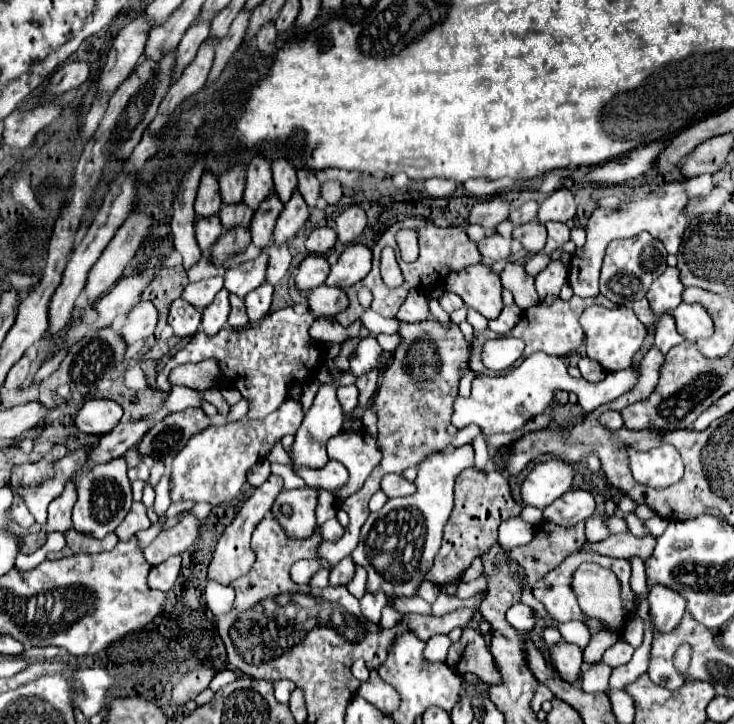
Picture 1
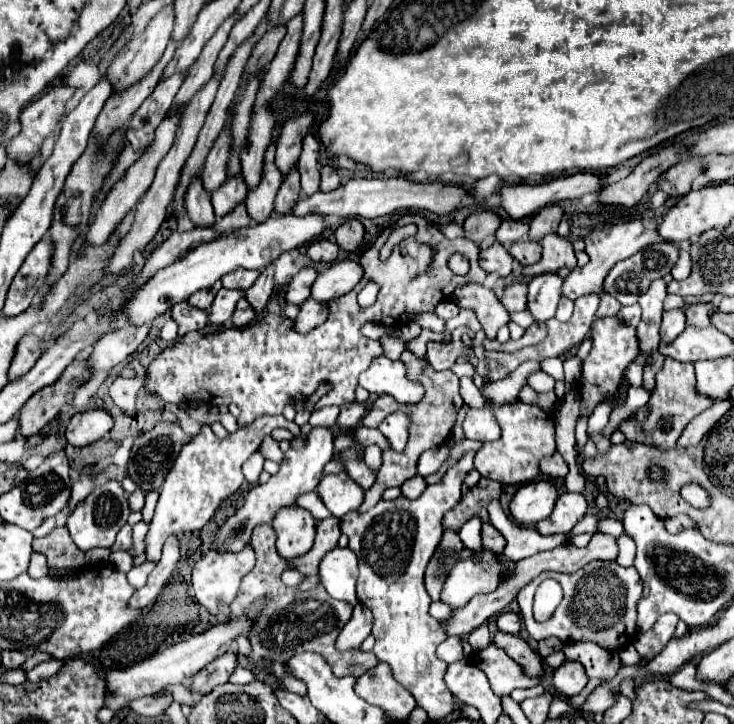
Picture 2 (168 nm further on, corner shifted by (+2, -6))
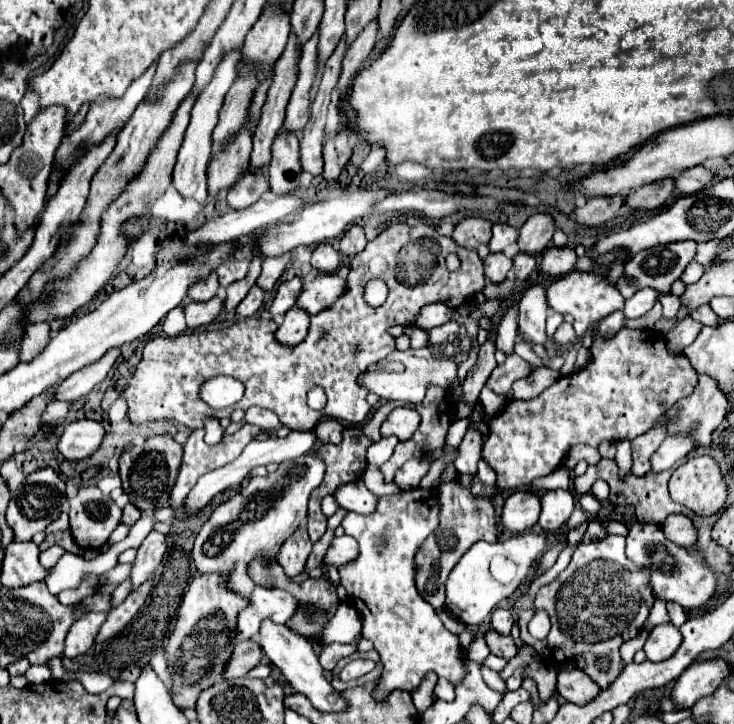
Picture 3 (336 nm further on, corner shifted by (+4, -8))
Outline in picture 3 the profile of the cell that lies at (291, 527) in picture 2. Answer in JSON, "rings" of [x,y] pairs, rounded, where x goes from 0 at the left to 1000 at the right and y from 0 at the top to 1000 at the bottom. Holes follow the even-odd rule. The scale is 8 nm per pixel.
{"rings":[[[407,727],[407,732],[383,754],[377,765],[377,776],[383,779],[383,785],[394,798],[402,798],[405,793],[413,790],[421,765],[424,765],[424,746],[418,729]]]}

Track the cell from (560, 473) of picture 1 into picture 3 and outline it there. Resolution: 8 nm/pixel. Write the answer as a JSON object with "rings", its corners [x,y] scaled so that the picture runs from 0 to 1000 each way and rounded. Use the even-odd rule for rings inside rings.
{"rings":[[[704,677],[699,680],[683,704],[683,724],[688,732],[707,738],[715,732],[723,732],[732,724],[737,704],[737,691],[723,677]]]}

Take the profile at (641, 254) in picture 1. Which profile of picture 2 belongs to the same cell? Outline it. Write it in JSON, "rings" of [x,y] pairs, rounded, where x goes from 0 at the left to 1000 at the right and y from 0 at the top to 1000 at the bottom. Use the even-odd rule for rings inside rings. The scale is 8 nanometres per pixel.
{"rings":[[[917,334],[887,337],[876,345],[871,345],[868,351],[862,351],[860,356],[846,359],[843,365],[838,365],[838,370],[832,370],[832,376],[827,378],[827,387],[822,390],[822,401],[824,401],[824,406],[838,409],[846,423],[860,423],[860,420],[868,417],[868,412],[876,403],[881,403],[881,398],[890,387],[903,384],[906,378],[914,376],[920,359],[922,359],[922,340]]]}

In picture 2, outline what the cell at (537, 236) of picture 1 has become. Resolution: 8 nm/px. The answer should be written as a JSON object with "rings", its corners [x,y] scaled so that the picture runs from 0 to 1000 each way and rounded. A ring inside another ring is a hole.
{"rings":[[[707,331],[707,334],[696,337],[693,348],[713,367],[723,367],[737,356],[737,337],[729,334],[729,331]]]}

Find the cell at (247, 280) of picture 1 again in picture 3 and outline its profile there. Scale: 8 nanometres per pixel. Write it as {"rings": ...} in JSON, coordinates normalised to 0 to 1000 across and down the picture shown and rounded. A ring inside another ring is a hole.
{"rings":[[[312,356],[312,362],[304,362],[304,367],[296,367],[296,381],[298,381],[298,392],[304,398],[309,398],[312,392],[328,387],[337,381],[337,365],[339,362],[320,362],[320,356]]]}

